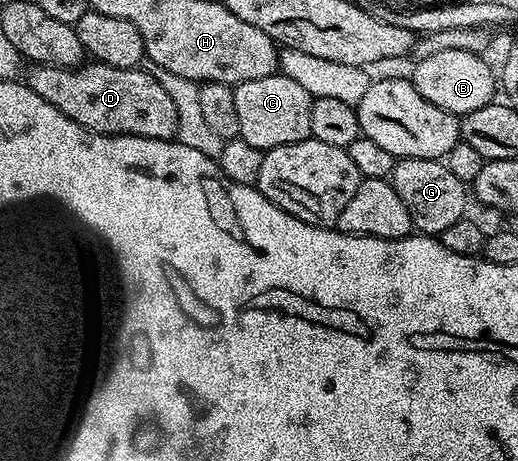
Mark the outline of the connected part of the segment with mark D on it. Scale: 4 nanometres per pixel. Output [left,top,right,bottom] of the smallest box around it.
[26,60,178,140]

